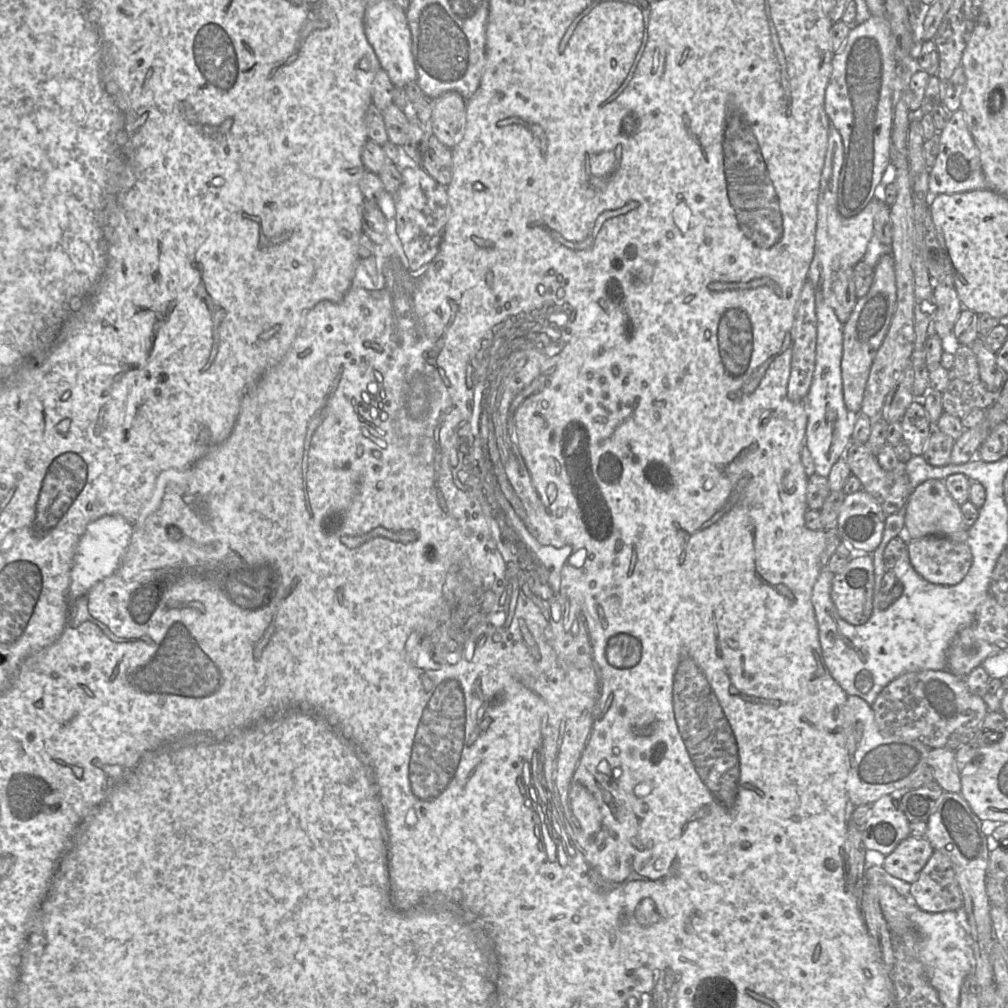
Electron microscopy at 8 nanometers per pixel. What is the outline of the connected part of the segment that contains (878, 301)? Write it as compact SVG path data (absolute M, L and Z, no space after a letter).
M890 254L880 258L868 293L856 300L854 309L843 326L841 361L843 398L849 412L860 413L873 359L885 338L896 308L897 289L894 259Z

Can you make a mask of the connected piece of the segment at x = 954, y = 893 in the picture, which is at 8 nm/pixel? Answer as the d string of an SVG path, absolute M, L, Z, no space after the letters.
M934 850L917 879L910 884L910 898L923 911L961 912L963 897L952 862Z

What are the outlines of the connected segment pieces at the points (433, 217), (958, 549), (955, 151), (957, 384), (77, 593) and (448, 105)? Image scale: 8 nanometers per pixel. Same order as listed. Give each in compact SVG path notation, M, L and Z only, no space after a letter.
M407 166L401 169L402 184L393 194L396 217L396 233L402 243L409 266L418 270L433 260L439 250L450 215L446 187L433 179L422 166Z
M960 531L945 536L928 535L911 539L907 543L910 563L923 579L932 584L956 585L966 576L973 561L967 537L967 531Z
M963 110L953 112L947 125L940 132L939 151L935 163L929 168L929 193L957 193L988 189L982 170L979 150L968 130Z
M952 376L942 392L943 410L963 419L975 408L984 410L989 408L997 394L988 391L982 382L967 383Z
M119 515L95 519L81 536L70 572L69 598L82 597L99 581L113 574L119 567L129 545L133 525Z
M445 92L432 100L430 132L450 149L462 139L467 100L458 92Z

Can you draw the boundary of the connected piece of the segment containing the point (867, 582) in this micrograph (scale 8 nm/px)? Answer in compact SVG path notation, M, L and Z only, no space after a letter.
M854 553L832 581L831 598L839 616L852 625L866 623L873 612L873 589L872 555Z

